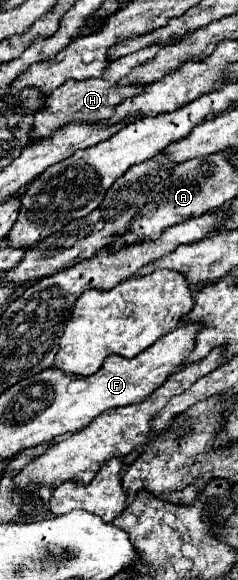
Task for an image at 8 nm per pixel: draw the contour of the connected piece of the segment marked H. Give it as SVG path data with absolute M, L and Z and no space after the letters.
M153 44L151 48L143 48L135 54L129 54L129 56L123 56L115 62L111 62L107 66L107 72L103 72L103 76L97 76L97 78L91 78L91 80L67 80L63 86L55 88L55 92L51 92L47 98L45 98L45 104L39 108L39 112L35 114L33 122L35 122L35 128L31 130L31 142L37 142L37 140L45 140L45 138L51 138L59 128L71 124L73 120L78 121L100 121L106 122L113 116L115 112L115 104L119 104L121 100L125 100L127 96L131 94L137 94L137 90L141 90L143 86L127 86L127 88L119 88L117 82L131 72L131 68L135 66L141 66L147 58L153 58L157 54L161 46L159 44Z

